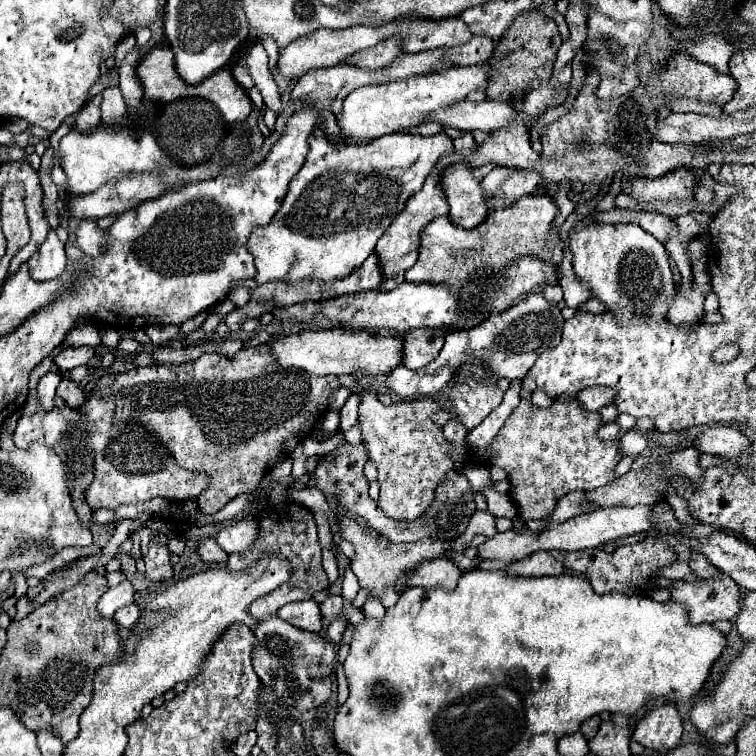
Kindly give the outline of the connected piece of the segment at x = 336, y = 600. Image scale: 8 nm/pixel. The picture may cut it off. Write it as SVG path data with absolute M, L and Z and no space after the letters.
M328 597L324 603L322 603L322 617L326 621L332 621L334 617L338 617L344 609L344 599L342 597Z

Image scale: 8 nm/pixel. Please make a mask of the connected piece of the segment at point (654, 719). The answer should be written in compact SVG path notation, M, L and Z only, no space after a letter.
M666 703L646 713L632 735L642 747L654 751L672 751L680 745L682 719L674 703Z

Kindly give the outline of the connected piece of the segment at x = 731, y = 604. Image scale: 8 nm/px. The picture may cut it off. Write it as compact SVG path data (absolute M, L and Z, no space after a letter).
M722 571L712 579L674 579L670 597L686 605L692 623L716 623L720 619L734 619L740 611L742 599L740 587Z

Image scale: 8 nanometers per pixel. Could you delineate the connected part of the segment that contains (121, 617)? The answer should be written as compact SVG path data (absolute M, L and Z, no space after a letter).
M136 603L126 605L126 607L122 607L122 609L118 609L118 611L116 611L114 619L118 621L118 625L132 629L132 627L136 625L136 621L140 619L140 607L138 607Z

